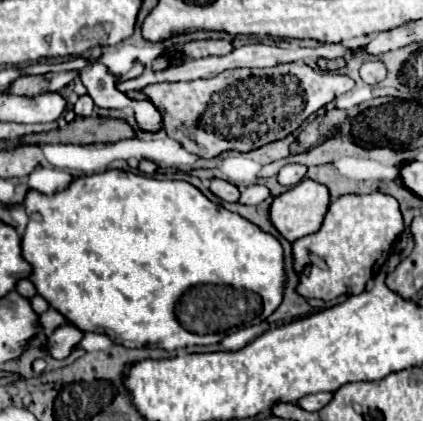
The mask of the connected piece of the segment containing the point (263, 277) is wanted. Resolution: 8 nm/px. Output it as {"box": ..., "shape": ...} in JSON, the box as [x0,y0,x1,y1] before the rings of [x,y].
{"box":[22,170,286,350],"shape":[[[108,170],[86,178],[80,176],[64,192],[58,192],[54,196],[46,196],[36,190],[30,190],[26,196],[26,212],[30,216],[30,224],[26,228],[22,252],[24,258],[34,266],[30,280],[34,282],[38,294],[46,298],[52,308],[56,308],[68,322],[72,322],[82,332],[106,334],[116,344],[128,348],[146,348],[146,346],[154,348],[158,344],[164,344],[164,350],[176,350],[196,344],[214,344],[238,328],[248,328],[264,322],[282,302],[286,288],[286,270],[284,270],[284,248],[280,240],[260,230],[256,224],[242,218],[240,214],[228,212],[226,208],[210,202],[196,186],[188,182],[154,180],[150,176],[132,174],[124,170]]]}

